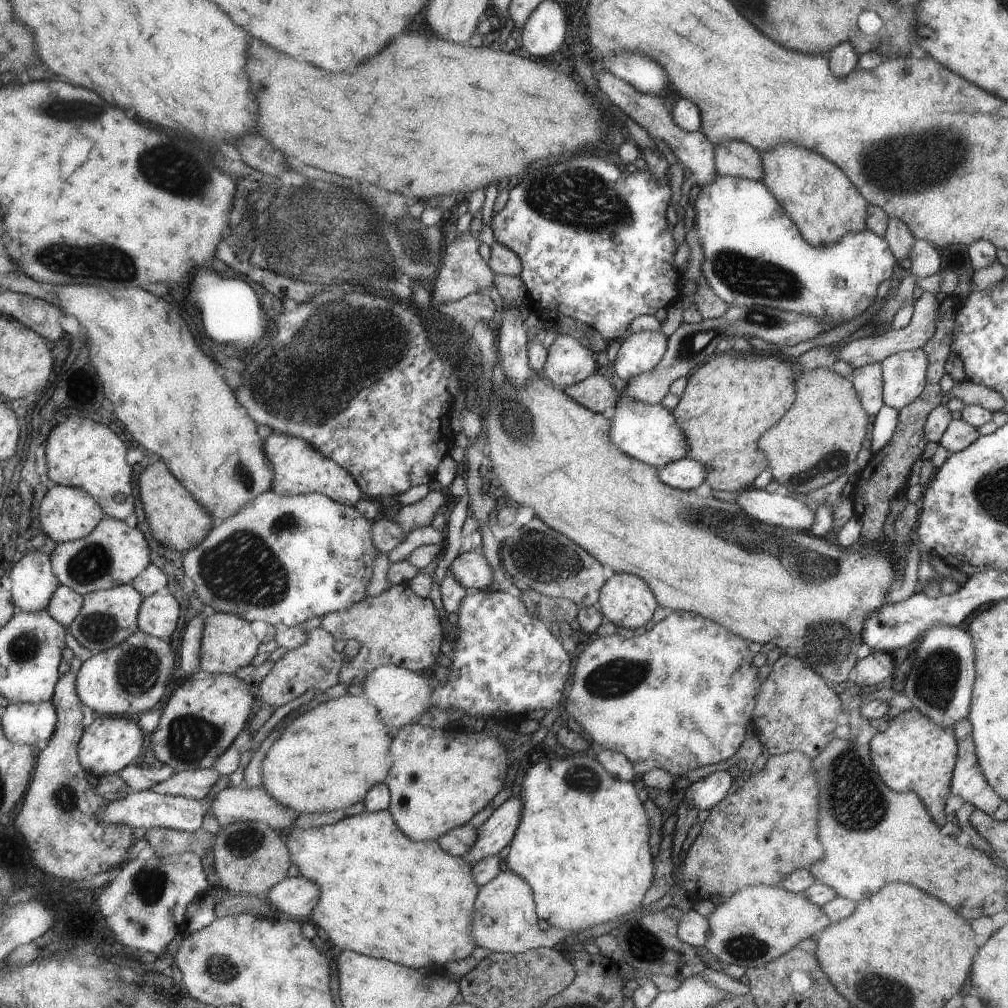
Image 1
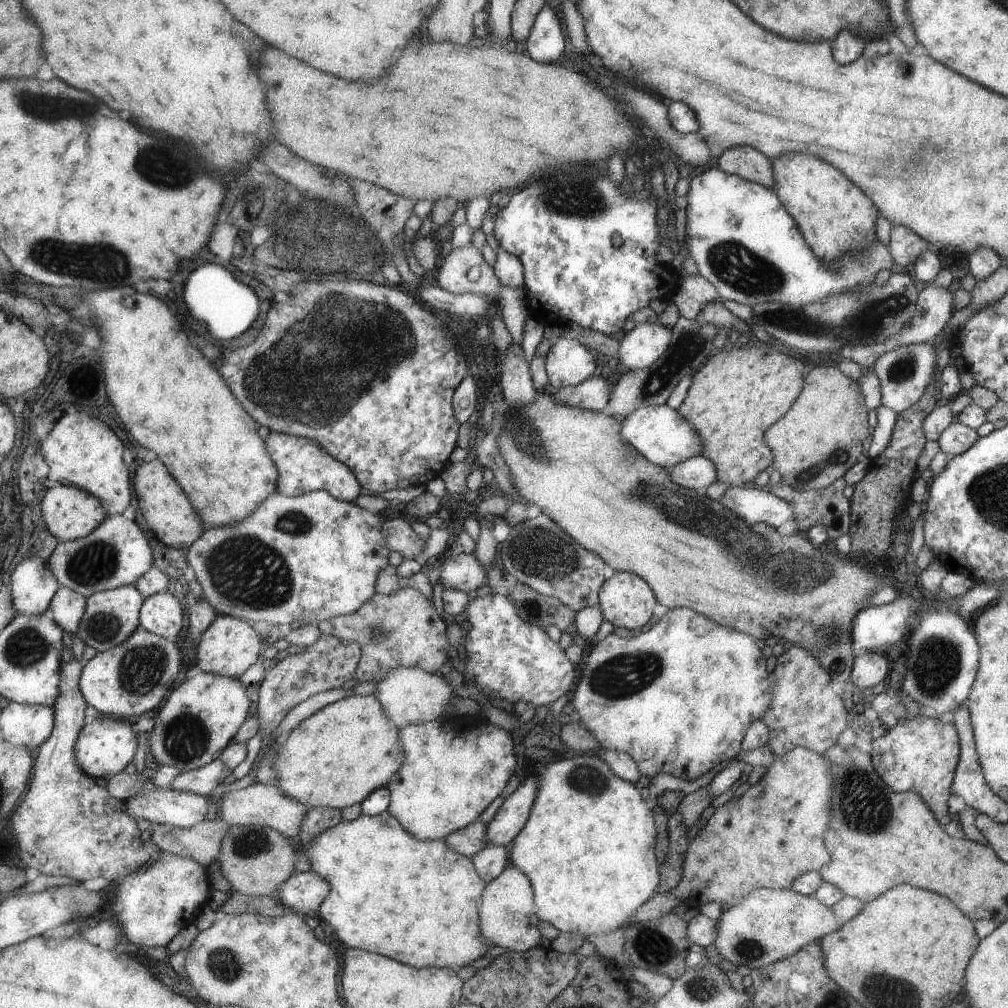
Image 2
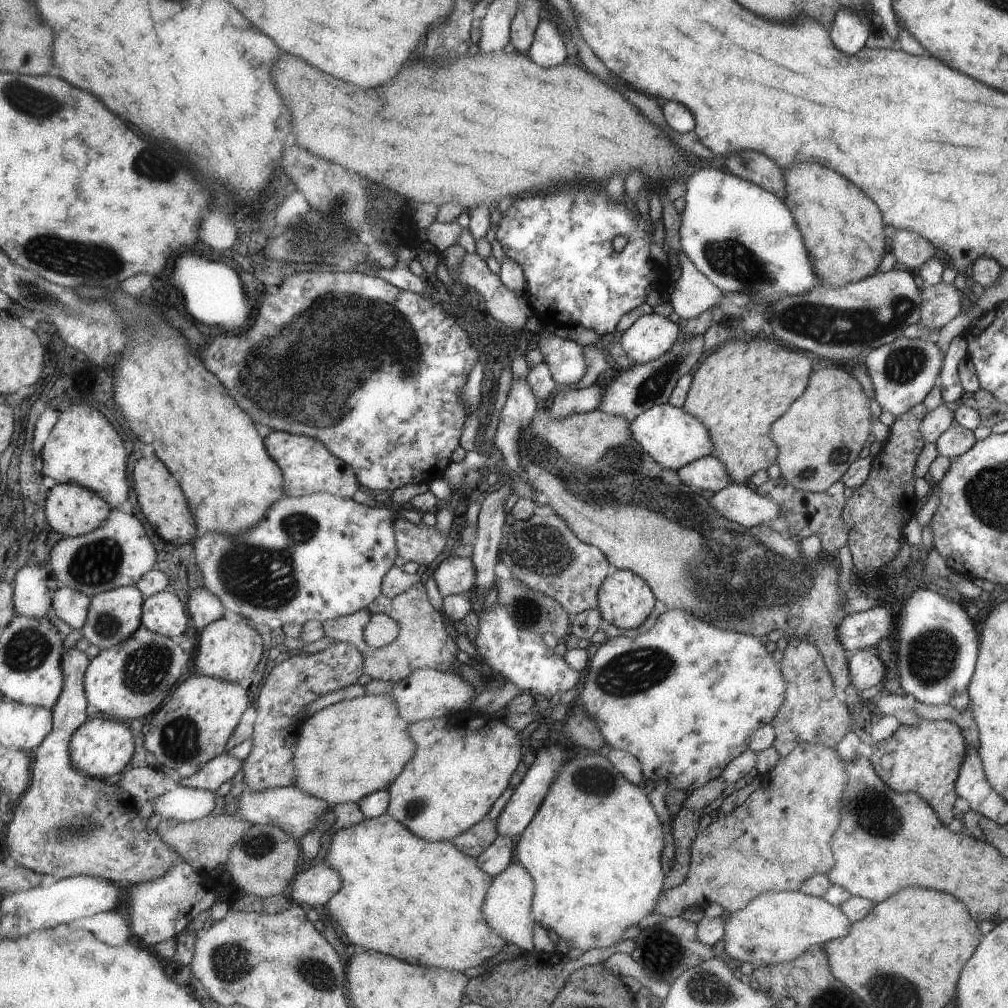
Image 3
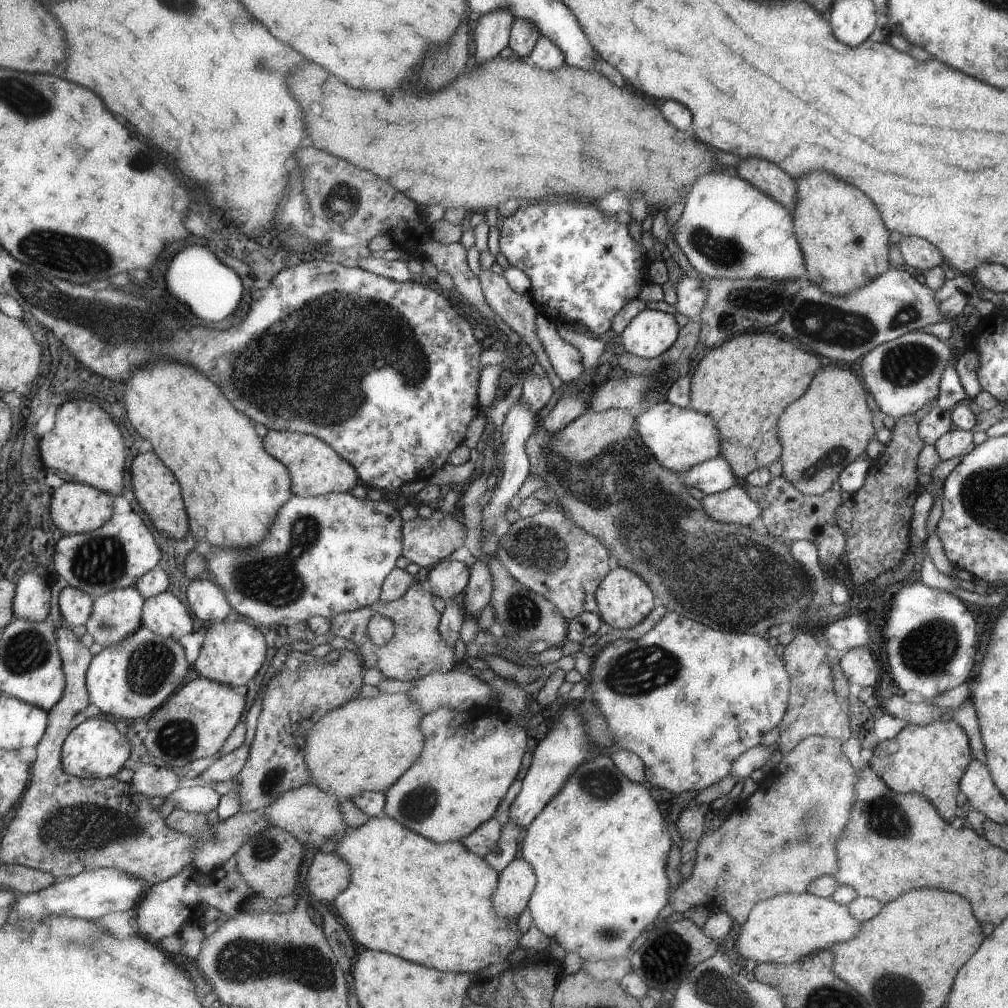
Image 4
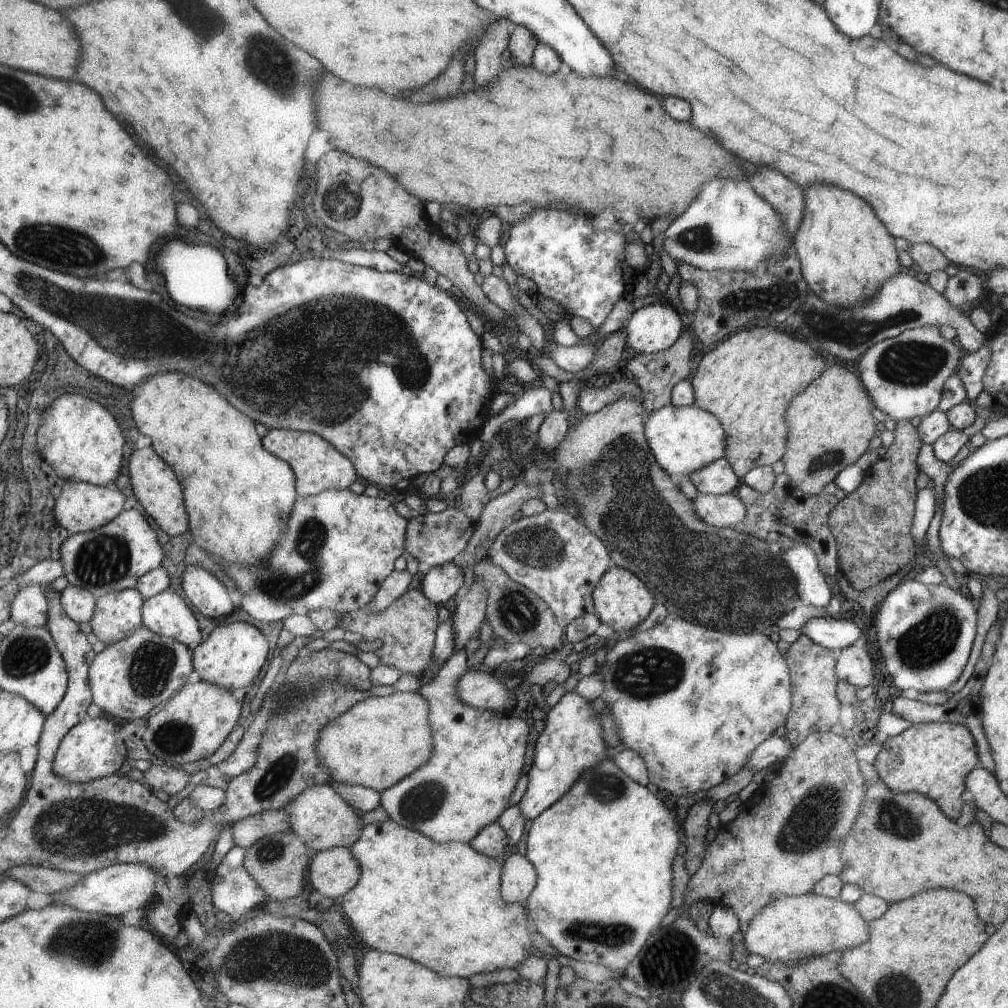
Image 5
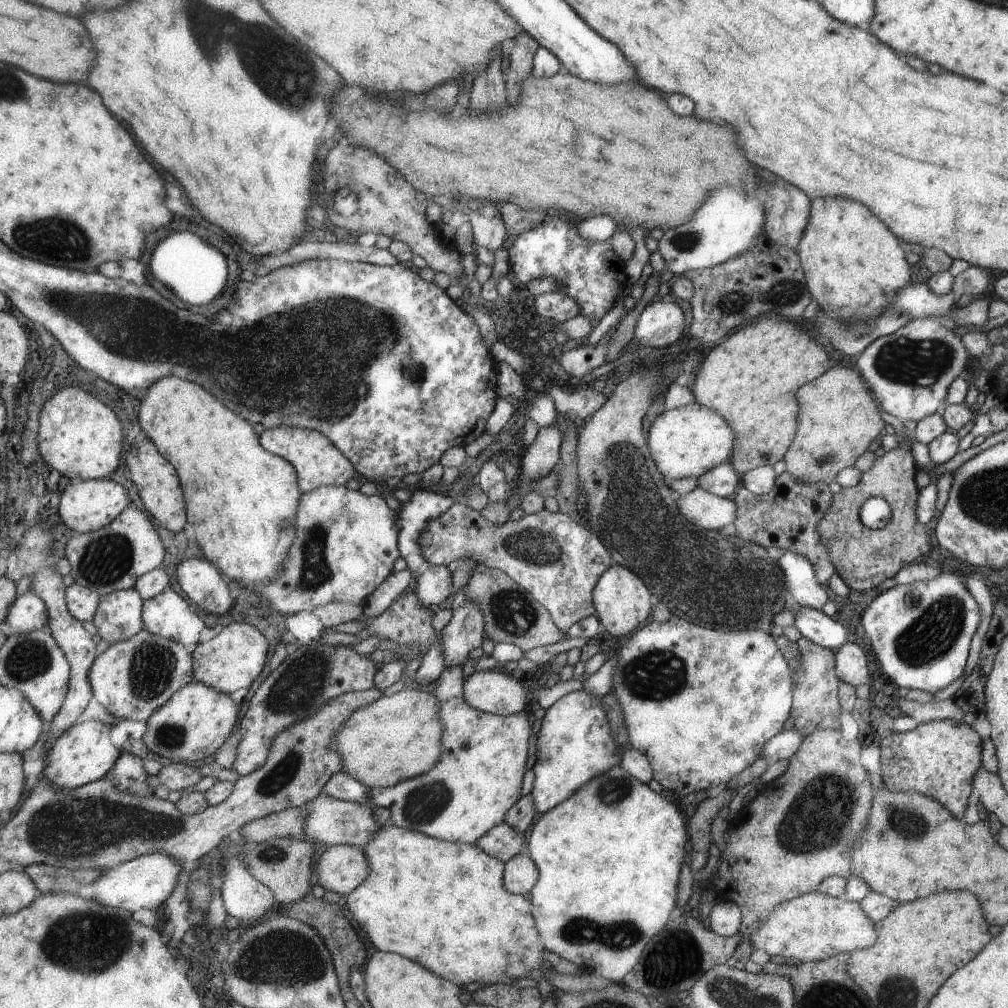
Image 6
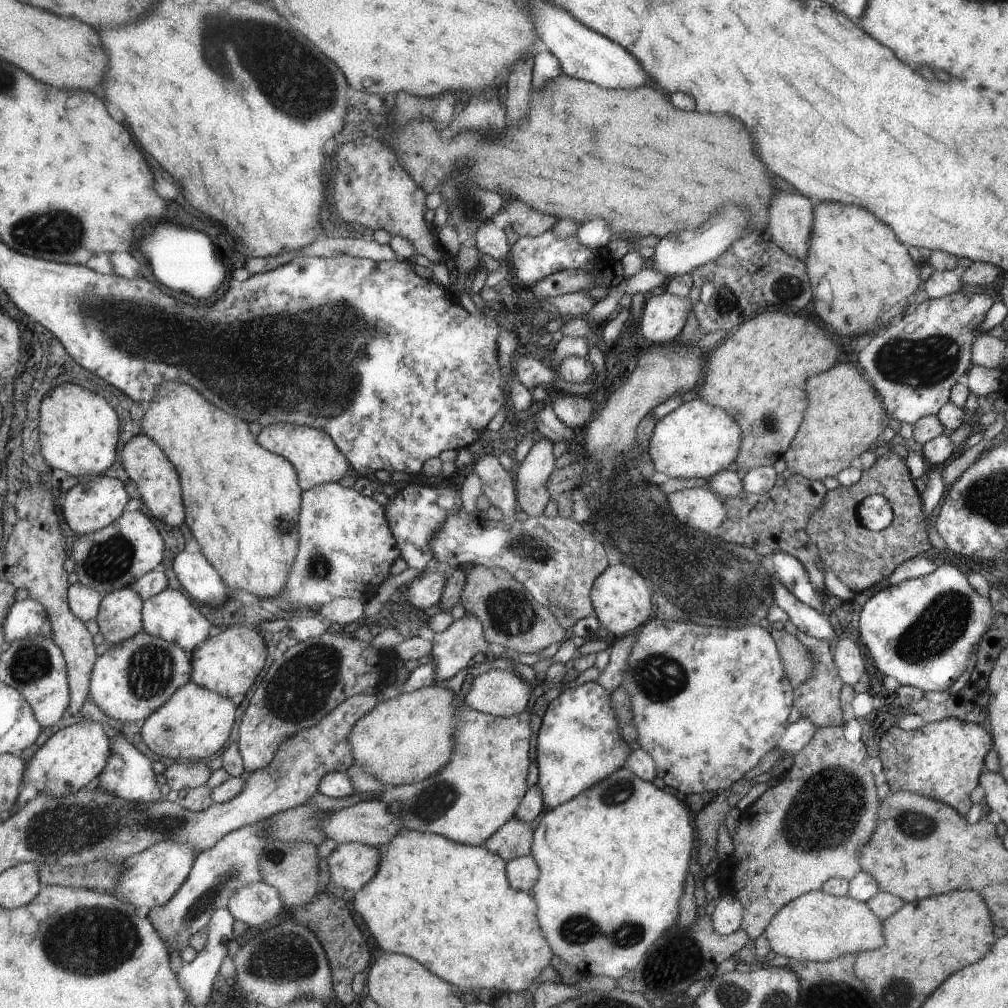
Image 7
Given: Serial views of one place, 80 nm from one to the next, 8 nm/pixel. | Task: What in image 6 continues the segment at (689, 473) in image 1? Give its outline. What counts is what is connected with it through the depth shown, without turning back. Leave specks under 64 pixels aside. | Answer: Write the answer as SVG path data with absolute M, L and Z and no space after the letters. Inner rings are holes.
M718 464L704 475L697 477L697 487L717 495L731 498L741 485L740 475L727 464Z

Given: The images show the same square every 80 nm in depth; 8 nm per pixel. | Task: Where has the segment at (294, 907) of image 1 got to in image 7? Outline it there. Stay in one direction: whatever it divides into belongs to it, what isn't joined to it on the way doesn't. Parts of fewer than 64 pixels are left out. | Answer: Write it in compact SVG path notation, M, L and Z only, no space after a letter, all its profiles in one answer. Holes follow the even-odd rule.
M342 843L331 851L325 861L329 882L345 891L357 891L376 875L379 854L373 846Z

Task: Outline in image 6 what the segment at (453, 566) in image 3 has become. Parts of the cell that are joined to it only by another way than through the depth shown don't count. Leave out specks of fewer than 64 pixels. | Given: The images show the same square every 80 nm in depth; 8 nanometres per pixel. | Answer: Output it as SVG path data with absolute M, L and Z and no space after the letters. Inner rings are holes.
M429 564L422 574L416 575L410 589L426 607L439 606L453 592L451 574L443 565Z

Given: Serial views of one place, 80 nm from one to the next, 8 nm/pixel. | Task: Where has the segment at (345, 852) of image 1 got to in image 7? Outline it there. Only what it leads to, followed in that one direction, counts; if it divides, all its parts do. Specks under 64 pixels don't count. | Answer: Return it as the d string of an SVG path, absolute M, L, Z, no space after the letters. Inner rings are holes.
M402 829L385 844L375 846L379 854L376 875L359 888L352 898L353 910L358 914L363 922L367 924L371 936L379 948L386 952L401 952L407 956L413 956L413 960L421 960L421 965L428 969L428 972L435 976L441 976L441 980L449 980L453 987L460 990L474 991L481 988L496 988L501 991L518 992L529 988L533 980L539 976L539 972L549 965L549 958L553 956L549 950L549 944L541 932L536 917L536 902L527 894L527 891L513 890L509 888L507 877L505 876L504 860L497 854L485 850L481 845L463 845L451 840L437 836L437 834L427 834L408 829Z

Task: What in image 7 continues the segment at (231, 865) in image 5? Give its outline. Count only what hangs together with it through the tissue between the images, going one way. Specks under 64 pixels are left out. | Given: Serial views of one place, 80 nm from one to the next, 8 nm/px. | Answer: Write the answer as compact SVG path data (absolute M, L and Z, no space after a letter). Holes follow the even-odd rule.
M263 882L239 886L225 908L234 920L249 927L261 926L286 909L277 890Z

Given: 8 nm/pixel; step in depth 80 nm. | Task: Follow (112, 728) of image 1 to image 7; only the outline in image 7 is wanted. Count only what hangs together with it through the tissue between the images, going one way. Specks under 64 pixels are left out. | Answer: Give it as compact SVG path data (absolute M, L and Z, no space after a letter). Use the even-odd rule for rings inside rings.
M83 720L59 730L27 763L23 788L34 783L39 793L69 798L71 794L91 785L101 776L101 772L105 772L109 756L113 756L112 742L103 726L91 720Z

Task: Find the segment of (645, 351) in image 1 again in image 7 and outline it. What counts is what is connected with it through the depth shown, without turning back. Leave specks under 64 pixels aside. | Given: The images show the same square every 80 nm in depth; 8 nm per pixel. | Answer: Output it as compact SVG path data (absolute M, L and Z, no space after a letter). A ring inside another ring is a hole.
M663 292L659 296L647 295L639 318L639 334L651 346L672 343L692 310L688 297L679 298Z

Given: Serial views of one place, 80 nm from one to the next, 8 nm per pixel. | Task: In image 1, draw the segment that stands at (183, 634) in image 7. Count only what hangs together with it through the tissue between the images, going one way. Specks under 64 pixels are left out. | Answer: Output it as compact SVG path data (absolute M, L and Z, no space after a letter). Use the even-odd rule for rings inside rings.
M164 591L147 596L140 609L139 630L168 642L179 626L179 616L181 606L172 593Z

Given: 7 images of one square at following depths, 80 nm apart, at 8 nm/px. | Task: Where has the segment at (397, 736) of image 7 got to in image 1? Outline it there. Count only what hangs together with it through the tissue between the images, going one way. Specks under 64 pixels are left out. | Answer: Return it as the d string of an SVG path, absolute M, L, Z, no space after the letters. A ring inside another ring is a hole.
M345 695L329 699L317 704L315 708L305 710L285 726L279 738L274 740L268 753L261 762L260 785L269 796L297 814L329 812L345 809L363 800L373 784L380 784L388 776L391 766L388 727L381 724L373 704L363 698L363 695Z

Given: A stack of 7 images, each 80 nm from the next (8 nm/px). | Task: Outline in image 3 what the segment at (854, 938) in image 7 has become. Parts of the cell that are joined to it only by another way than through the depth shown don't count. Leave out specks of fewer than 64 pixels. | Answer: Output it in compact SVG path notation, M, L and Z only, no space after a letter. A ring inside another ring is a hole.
M798 891L762 893L754 897L745 909L735 912L733 915L724 915L724 918L724 936L721 940L724 943L725 953L742 964L751 964L754 968L787 963L797 959L812 946L822 946L827 941L845 937L850 932L851 924L837 905L831 905L821 897L805 895Z

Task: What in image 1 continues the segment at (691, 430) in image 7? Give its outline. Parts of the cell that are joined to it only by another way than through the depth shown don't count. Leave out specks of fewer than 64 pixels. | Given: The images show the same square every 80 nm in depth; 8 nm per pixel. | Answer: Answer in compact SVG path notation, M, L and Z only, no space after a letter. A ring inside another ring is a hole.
M627 396L618 398L613 408L613 416L609 420L609 442L633 460L655 468L684 458L687 452L685 432L681 432L677 420L673 420L671 410L663 408L659 403L646 404Z

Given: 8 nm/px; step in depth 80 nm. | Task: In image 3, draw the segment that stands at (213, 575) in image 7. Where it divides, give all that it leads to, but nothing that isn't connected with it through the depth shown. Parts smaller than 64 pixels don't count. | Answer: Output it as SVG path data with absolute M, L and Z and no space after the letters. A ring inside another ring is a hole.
M205 586L194 590L187 608L188 614L194 621L197 634L203 632L217 618L223 617L224 612L219 598Z

